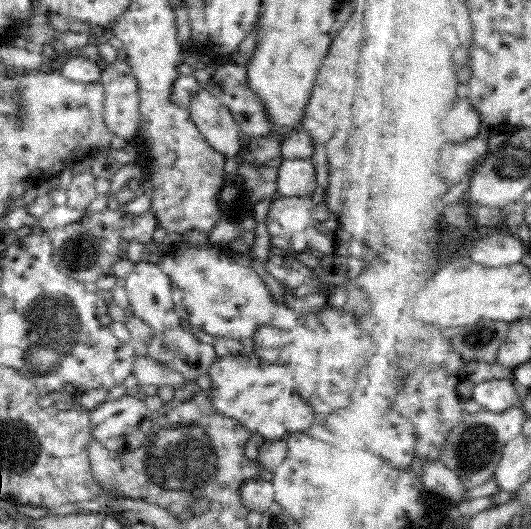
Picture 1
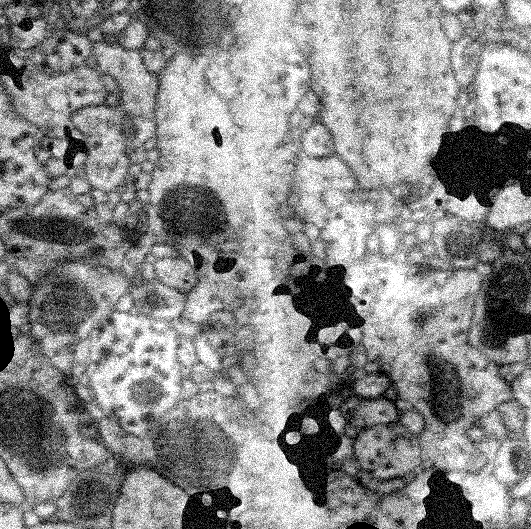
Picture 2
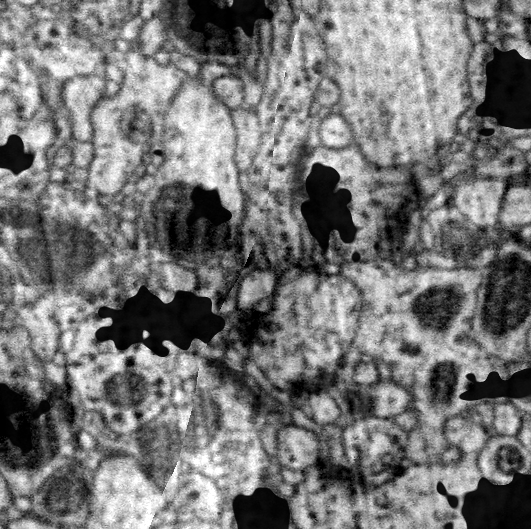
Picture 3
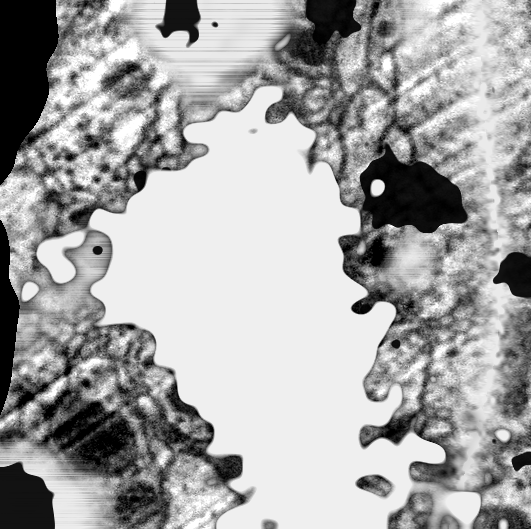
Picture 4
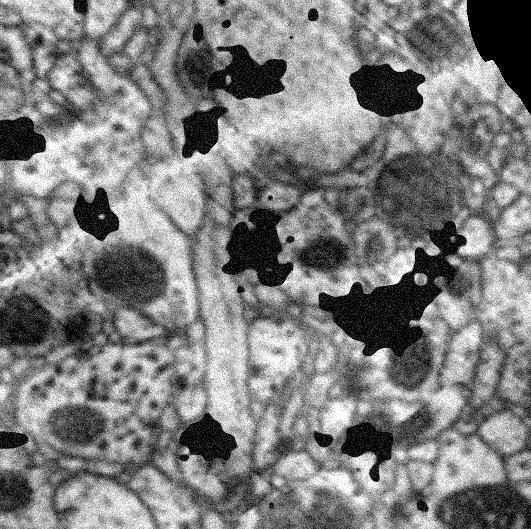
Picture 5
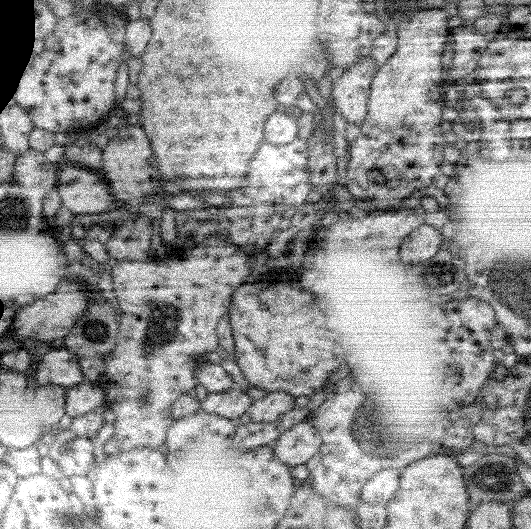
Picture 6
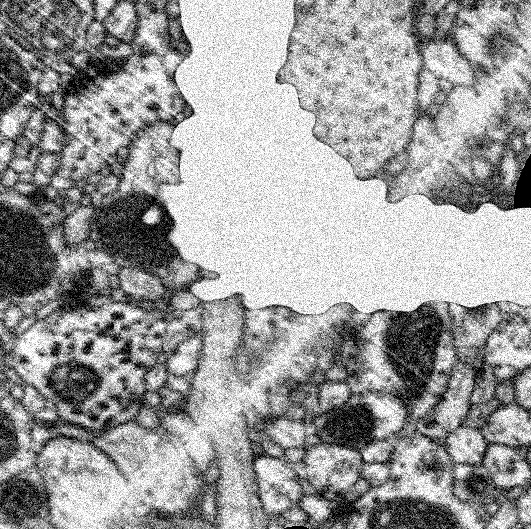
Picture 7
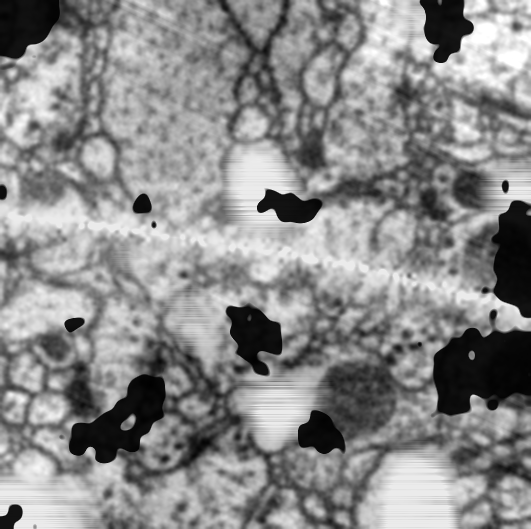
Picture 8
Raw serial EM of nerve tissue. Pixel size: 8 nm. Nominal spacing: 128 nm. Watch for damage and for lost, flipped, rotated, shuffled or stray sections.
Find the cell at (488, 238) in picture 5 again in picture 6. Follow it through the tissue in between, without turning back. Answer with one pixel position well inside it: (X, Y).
(82, 192)

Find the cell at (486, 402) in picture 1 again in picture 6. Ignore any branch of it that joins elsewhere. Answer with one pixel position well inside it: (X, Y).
(80, 399)

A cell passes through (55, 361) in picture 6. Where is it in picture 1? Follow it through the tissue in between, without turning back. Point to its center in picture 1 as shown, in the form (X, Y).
(519, 349)

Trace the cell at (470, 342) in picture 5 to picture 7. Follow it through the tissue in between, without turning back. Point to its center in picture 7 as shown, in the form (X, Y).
(447, 418)

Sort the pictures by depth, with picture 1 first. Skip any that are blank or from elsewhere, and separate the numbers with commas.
1, 8, 6, 2, 3, 4, 7, 5

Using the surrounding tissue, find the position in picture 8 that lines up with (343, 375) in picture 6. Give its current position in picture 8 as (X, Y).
(300, 365)

